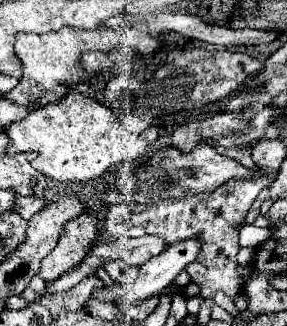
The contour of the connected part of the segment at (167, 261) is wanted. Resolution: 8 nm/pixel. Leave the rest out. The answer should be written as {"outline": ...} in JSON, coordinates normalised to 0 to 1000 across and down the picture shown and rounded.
{"outline":[[[662,730],[662,736],[641,736],[641,742],[620,742],[620,748],[599,748],[585,755],[564,779],[551,779],[551,791],[523,791],[523,804],[502,804],[495,822],[488,822],[488,840],[474,853],[467,871],[439,877],[439,871],[397,871],[397,877],[369,877],[355,890],[328,890],[328,914],[355,920],[355,926],[432,926],[432,933],[481,933],[537,902],[564,902],[585,890],[585,877],[599,871],[599,859],[662,810],[676,804],[676,791],[690,785],[704,761],[704,742],[690,730]]]}

